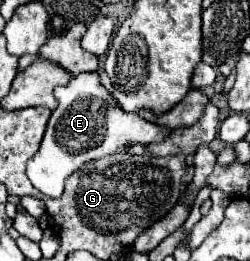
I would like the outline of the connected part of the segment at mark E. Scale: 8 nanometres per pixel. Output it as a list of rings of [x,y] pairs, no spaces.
[[[96,72],[78,74],[68,82],[68,86],[56,88],[54,96],[58,100],[58,108],[52,112],[40,150],[34,154],[32,160],[28,160],[26,170],[30,182],[42,194],[52,198],[62,196],[64,182],[70,178],[70,174],[82,170],[84,164],[110,154],[128,152],[128,146],[132,144],[162,142],[172,134],[172,128],[168,126],[142,120],[138,118],[138,114],[126,114],[118,106],[114,108],[114,102],[108,90],[100,84]]]

